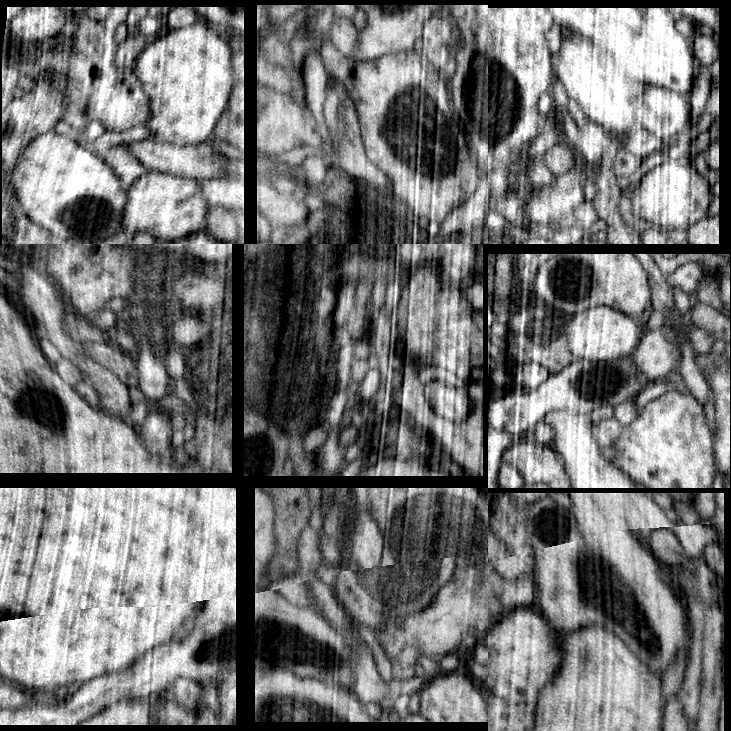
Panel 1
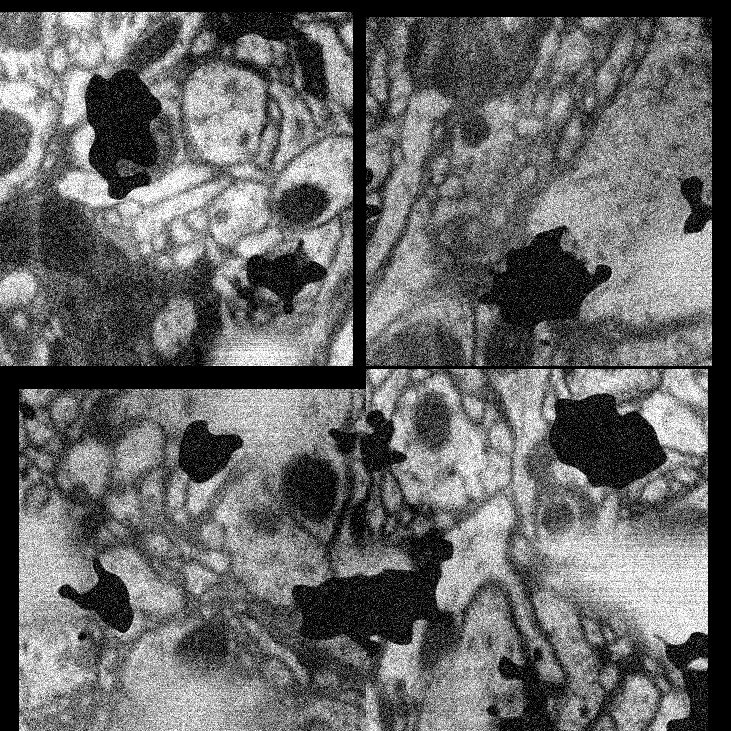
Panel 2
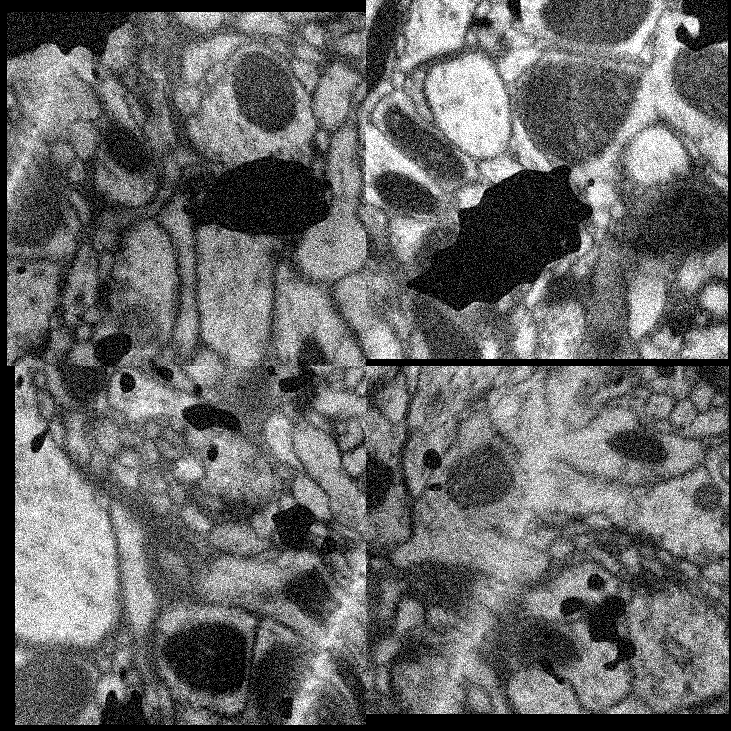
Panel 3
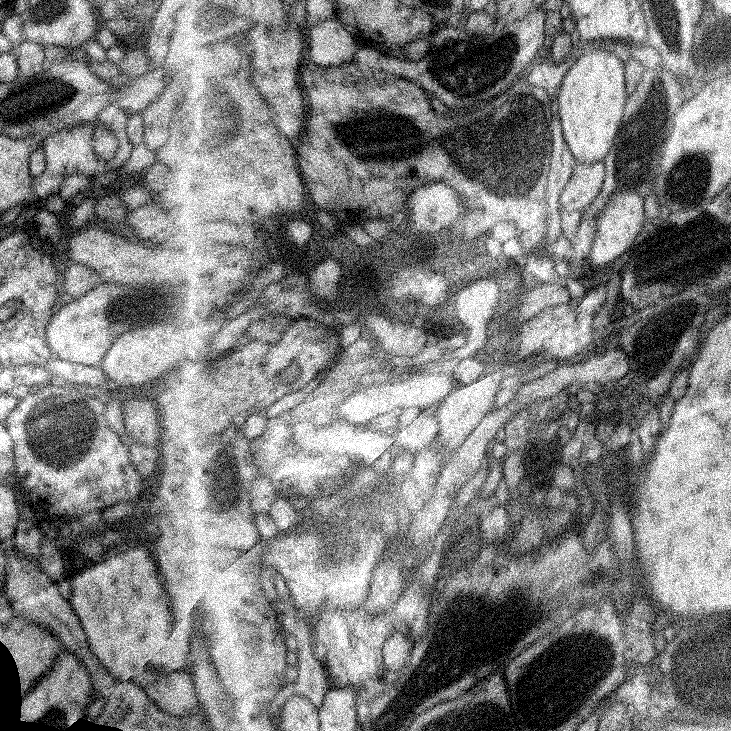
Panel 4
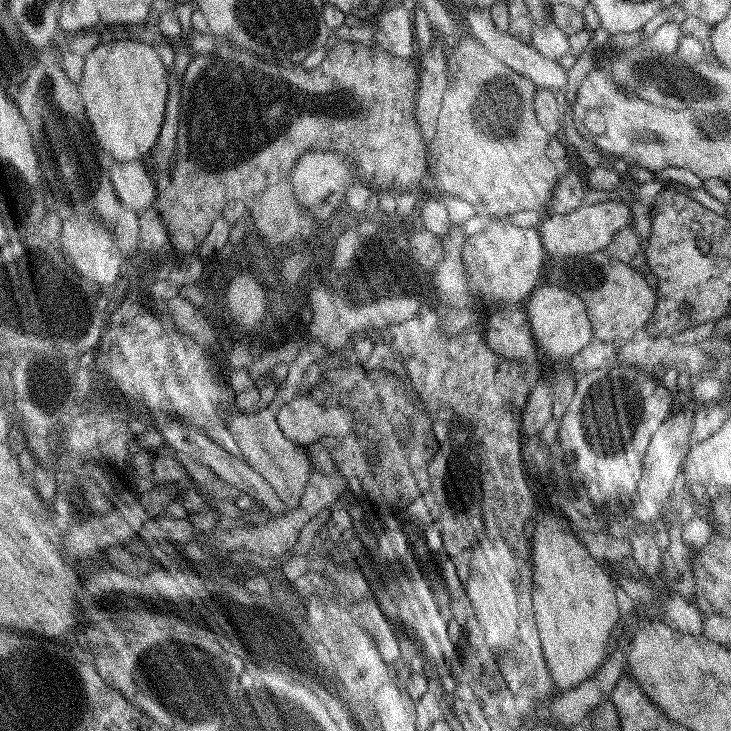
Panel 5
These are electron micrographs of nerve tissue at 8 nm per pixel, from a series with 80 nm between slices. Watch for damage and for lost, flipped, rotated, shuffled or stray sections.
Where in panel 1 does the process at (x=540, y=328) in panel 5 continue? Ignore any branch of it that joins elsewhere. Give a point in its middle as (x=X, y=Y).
(x=597, y=335)

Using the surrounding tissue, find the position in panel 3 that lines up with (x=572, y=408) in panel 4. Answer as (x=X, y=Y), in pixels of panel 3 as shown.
(x=181, y=444)

